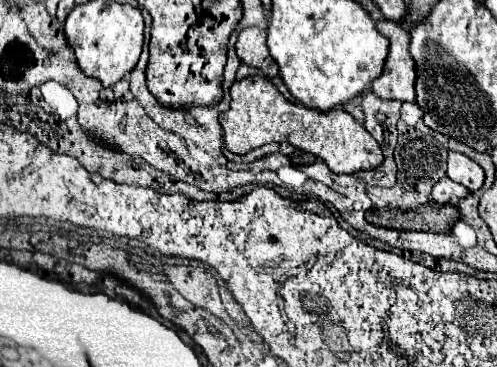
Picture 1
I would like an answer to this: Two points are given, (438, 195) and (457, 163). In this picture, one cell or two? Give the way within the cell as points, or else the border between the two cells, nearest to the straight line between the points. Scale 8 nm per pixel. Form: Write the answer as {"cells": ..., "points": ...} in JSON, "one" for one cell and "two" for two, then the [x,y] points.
{"cells":"two","points":[[446,176],[452,179],[452,181],[460,183],[460,185],[464,185],[464,187],[468,189],[469,192]]}

